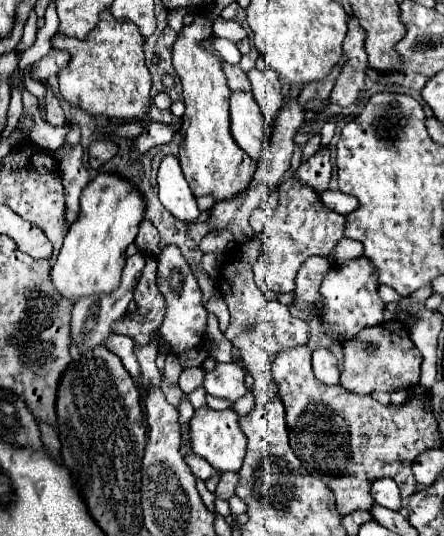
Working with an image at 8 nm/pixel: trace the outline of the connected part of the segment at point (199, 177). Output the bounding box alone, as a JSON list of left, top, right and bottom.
[173,17,257,199]

